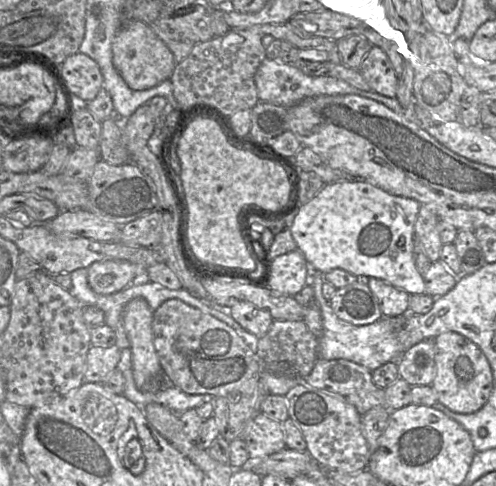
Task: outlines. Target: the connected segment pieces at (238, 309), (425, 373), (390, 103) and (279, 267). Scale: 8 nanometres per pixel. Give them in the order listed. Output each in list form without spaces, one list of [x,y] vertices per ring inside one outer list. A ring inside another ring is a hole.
[[[249,302],[236,303],[228,309],[228,313],[243,329],[258,339],[266,335],[274,322],[269,312]]]
[[[422,340],[410,347],[397,361],[399,377],[410,386],[431,386],[435,373],[435,345]]]
[[[265,58],[256,71],[255,84],[259,101],[270,102],[284,107],[294,106],[303,99],[313,96],[354,94],[376,100],[402,116],[405,115],[405,109],[407,109],[407,107],[399,103],[396,97],[388,97],[372,89],[361,90],[335,77],[307,75],[282,60]]]
[[[298,249],[281,254],[270,262],[267,286],[274,292],[293,296],[307,284],[308,263]]]

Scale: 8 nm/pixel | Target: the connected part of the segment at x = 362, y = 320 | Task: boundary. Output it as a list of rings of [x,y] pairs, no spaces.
[[[369,277],[338,288],[329,304],[335,315],[356,326],[368,325],[383,317],[379,303],[367,284]]]

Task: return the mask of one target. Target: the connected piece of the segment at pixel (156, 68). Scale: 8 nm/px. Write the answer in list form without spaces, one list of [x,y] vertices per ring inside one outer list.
[[[126,20],[112,42],[113,65],[132,90],[152,88],[170,78],[176,61],[168,46],[140,20]]]

